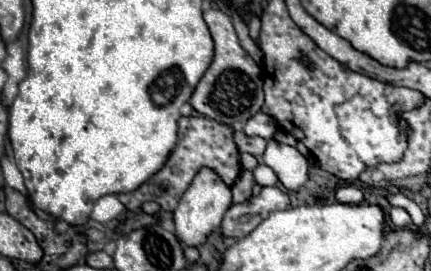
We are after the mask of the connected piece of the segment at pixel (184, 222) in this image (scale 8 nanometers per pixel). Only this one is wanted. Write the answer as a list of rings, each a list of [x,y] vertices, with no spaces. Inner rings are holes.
[[[200,168],[198,174],[194,176],[190,188],[182,194],[178,208],[174,210],[174,226],[176,226],[176,236],[184,246],[198,246],[206,242],[206,236],[212,234],[220,222],[224,212],[232,204],[232,192],[230,186],[224,184],[224,180],[210,168]]]

